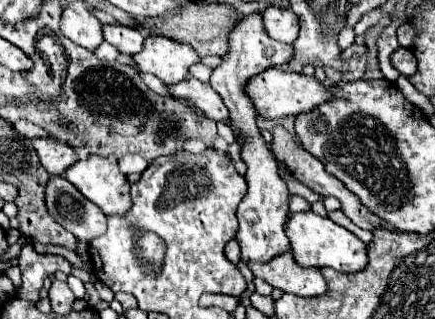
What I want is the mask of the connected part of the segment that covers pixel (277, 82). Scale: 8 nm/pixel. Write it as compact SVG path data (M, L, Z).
M279 67L259 73L257 77L253 77L253 81L249 81L249 85L245 85L245 89L249 89L249 97L253 97L253 107L257 109L257 115L265 119L281 119L287 115L307 113L315 109L317 105L321 105L323 101L329 101L331 91L333 91L331 87L321 85L315 77L307 77L301 73L289 73Z

